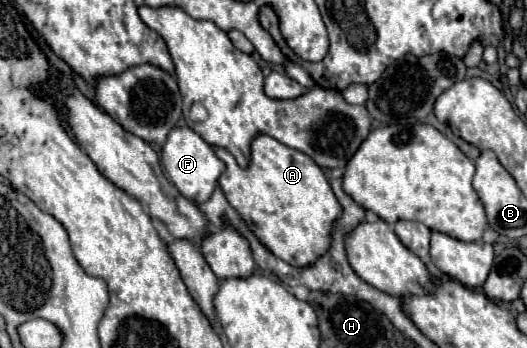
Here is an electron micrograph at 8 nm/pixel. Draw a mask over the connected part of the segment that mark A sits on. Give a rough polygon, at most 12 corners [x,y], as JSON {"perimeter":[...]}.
{"perimeter":[[259,134],[219,184],[291,266],[331,248],[343,214],[323,170]]}

